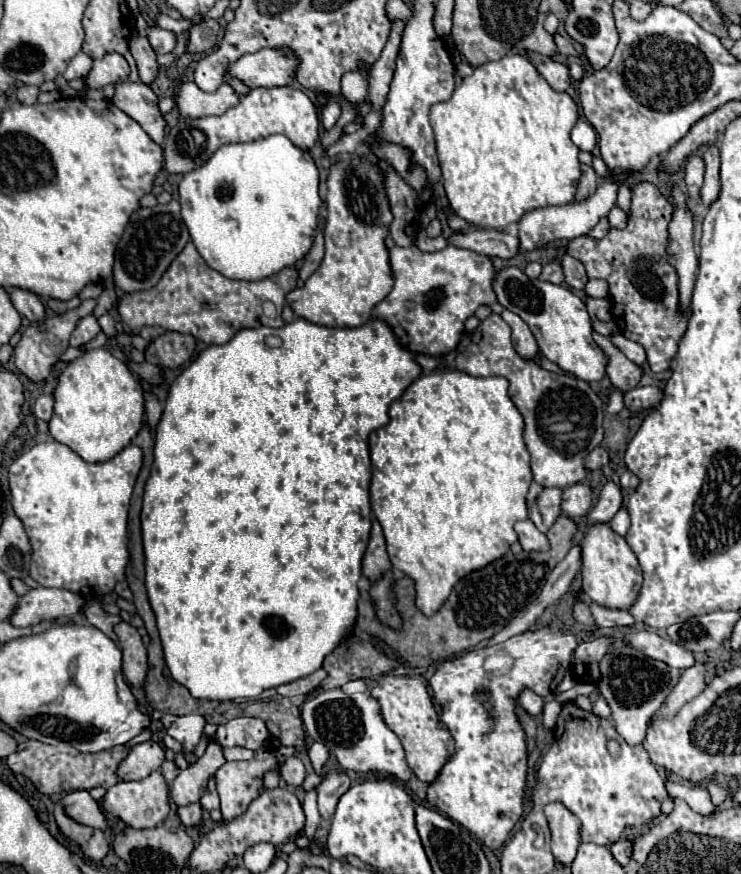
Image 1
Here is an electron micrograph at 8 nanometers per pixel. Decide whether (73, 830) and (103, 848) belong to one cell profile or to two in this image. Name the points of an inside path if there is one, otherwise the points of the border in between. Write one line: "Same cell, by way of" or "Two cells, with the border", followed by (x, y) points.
Same cell, by way of (96, 851)

